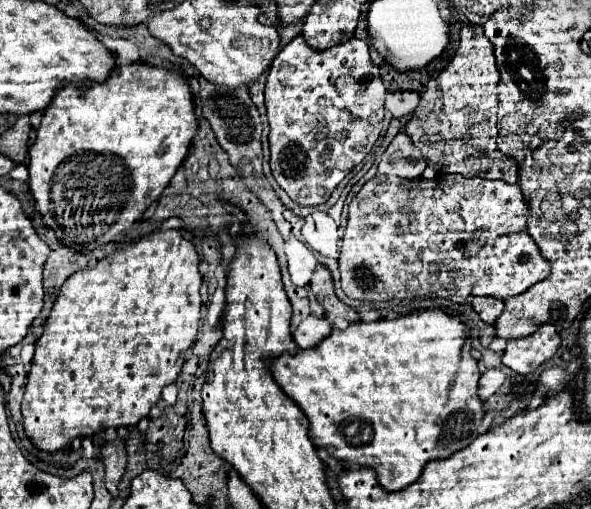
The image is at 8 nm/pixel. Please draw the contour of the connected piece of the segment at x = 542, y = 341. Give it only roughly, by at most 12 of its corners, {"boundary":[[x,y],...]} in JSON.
{"boundary":[[553,324],[507,340],[501,360],[513,372],[535,372],[553,358]]}

